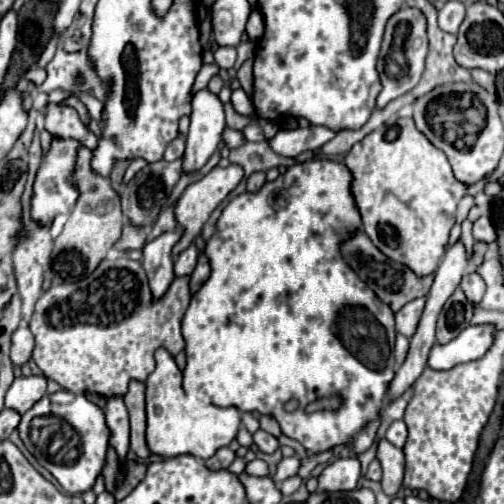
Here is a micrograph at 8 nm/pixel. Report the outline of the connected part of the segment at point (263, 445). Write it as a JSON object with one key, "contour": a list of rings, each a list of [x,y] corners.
{"contour":[[[264,430],[254,432],[254,444],[256,444],[262,452],[268,452],[268,454],[272,454],[272,452],[278,448],[278,440],[276,440],[272,434],[264,432]]]}

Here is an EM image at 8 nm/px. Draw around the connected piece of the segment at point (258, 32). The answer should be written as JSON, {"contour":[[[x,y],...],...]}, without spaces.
{"contour":[[[254,10],[250,14],[248,24],[246,24],[246,34],[248,34],[248,38],[252,42],[258,42],[262,38],[262,34],[264,34],[264,20],[262,20],[262,16],[260,16],[258,10]]]}

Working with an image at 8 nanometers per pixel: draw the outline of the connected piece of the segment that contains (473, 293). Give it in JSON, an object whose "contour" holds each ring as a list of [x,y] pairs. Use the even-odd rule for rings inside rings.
{"contour":[[[470,272],[466,276],[462,276],[462,282],[460,282],[460,288],[464,290],[464,294],[468,296],[468,300],[478,306],[478,302],[482,300],[484,296],[484,290],[486,290],[486,284],[482,280],[482,276],[478,276],[478,272]]]}

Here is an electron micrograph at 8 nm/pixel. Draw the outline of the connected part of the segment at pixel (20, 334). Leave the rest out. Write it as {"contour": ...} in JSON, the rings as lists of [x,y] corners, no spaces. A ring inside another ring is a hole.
{"contour":[[[18,328],[12,336],[12,352],[10,358],[16,366],[22,366],[30,360],[32,356],[32,348],[34,348],[34,336],[28,328]]]}

